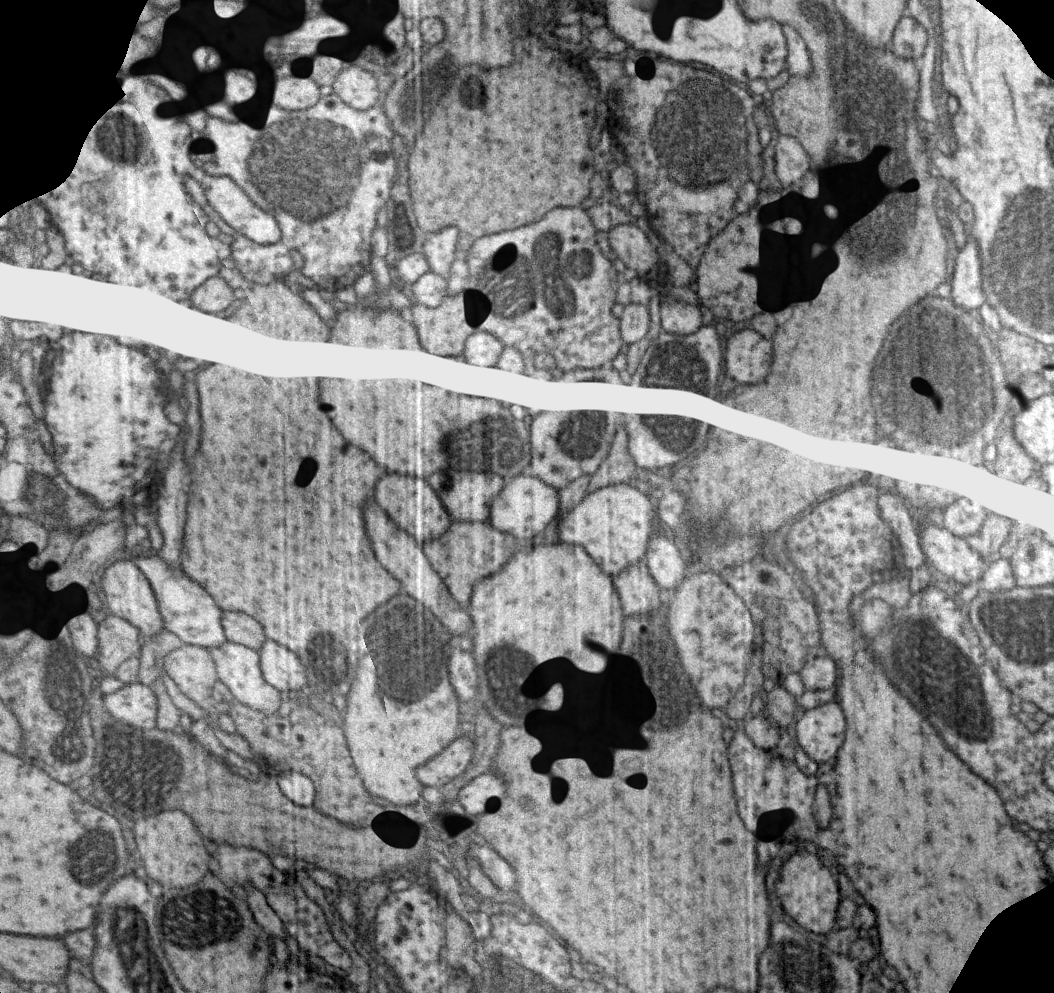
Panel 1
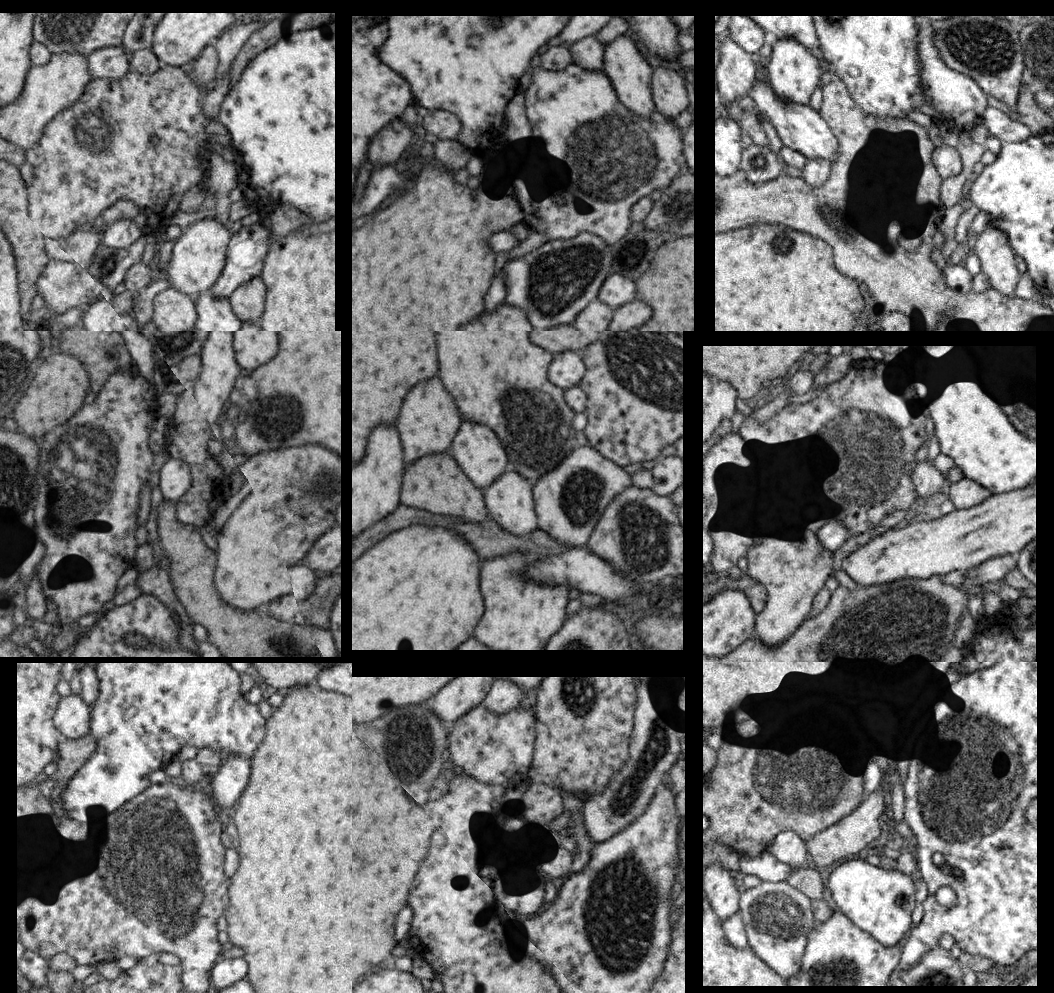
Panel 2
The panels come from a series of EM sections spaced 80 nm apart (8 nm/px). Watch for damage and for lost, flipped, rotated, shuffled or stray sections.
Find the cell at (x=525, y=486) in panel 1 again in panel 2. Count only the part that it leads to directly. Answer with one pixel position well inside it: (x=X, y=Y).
(x=510, y=502)

